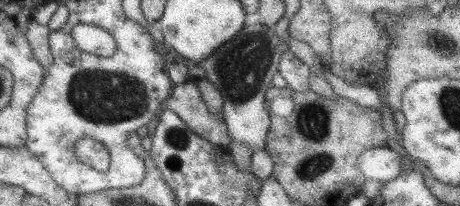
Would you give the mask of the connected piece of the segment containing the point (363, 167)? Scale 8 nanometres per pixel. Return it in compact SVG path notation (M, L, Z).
M387 146L371 147L359 155L357 166L364 179L373 178L384 183L402 171L400 158L397 151Z

